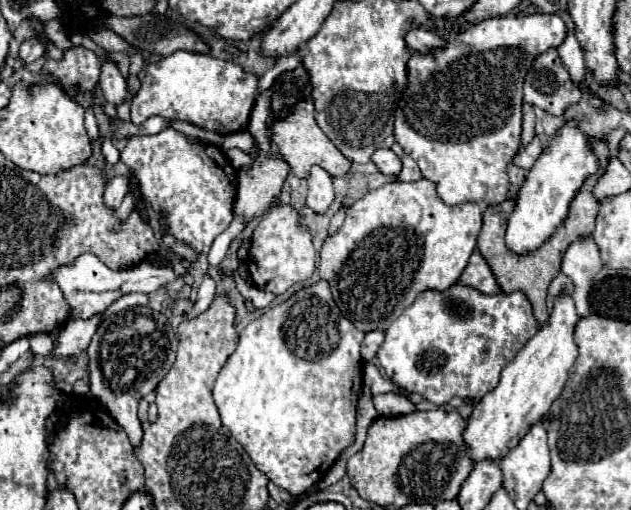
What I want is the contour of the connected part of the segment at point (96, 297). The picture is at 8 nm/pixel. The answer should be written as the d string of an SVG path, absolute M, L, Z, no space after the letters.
M81 254L73 266L57 268L53 272L53 278L69 300L71 316L91 318L95 312L103 312L107 306L111 306L111 302L115 302L117 298L121 298L129 292L147 292L149 294L149 292L155 292L157 288L171 284L173 280L177 280L177 274L165 266L161 266L161 270L159 270L159 266L151 266L149 262L143 262L129 270L115 272L115 270L107 268L103 262L99 262L93 254Z

